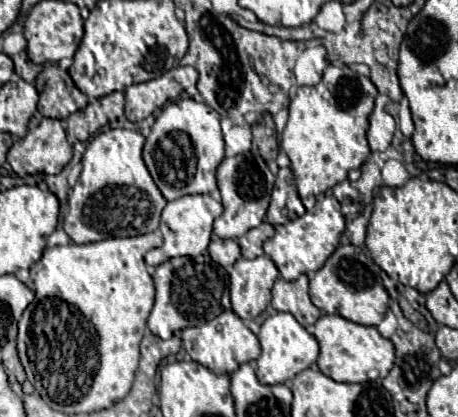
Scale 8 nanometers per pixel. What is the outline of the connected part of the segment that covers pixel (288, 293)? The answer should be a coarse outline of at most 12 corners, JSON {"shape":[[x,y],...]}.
{"shape":[[307,276],[279,278],[271,306],[305,328],[321,316],[309,300]]}

